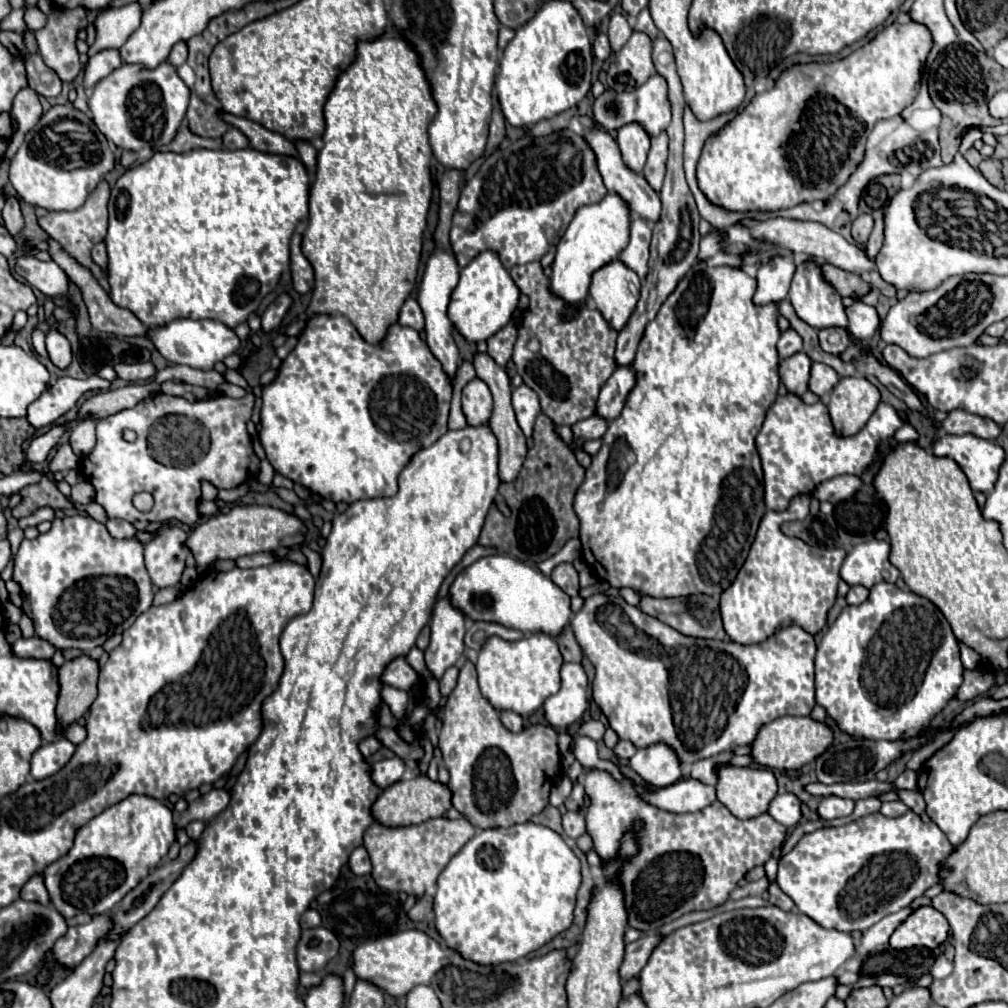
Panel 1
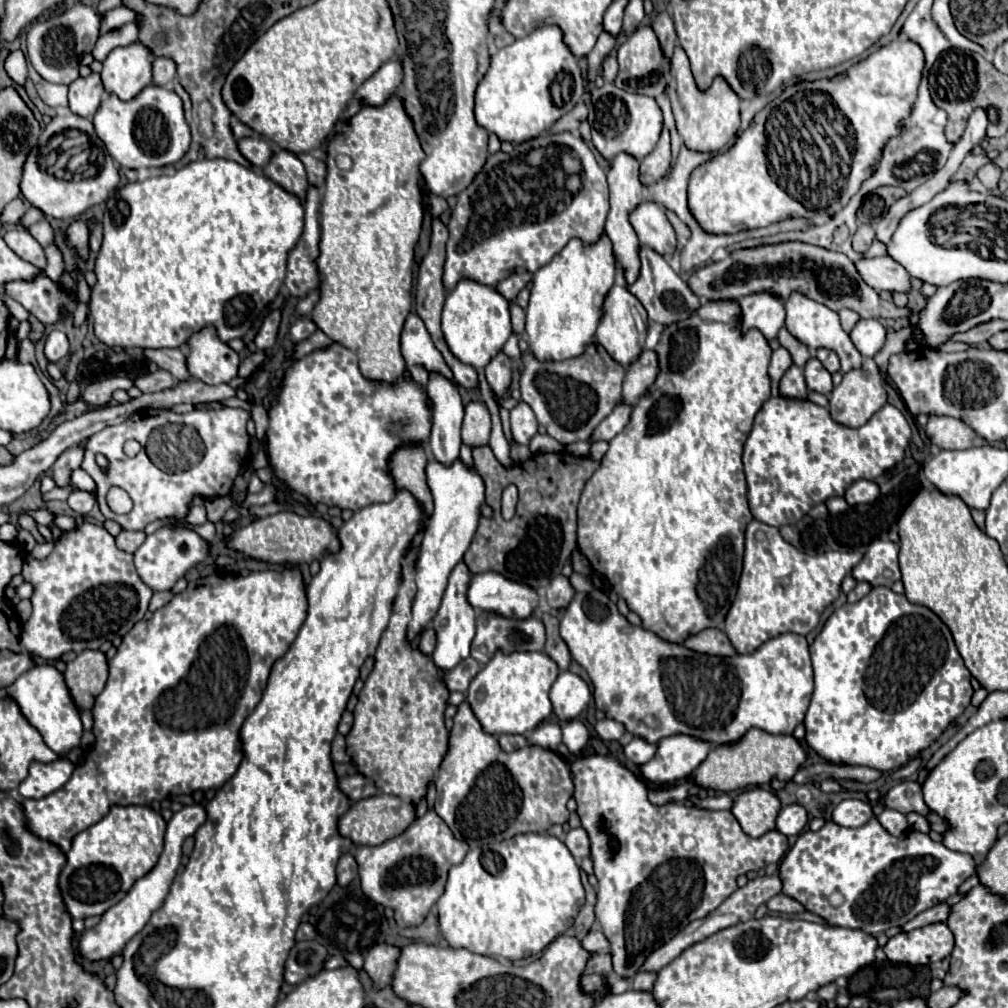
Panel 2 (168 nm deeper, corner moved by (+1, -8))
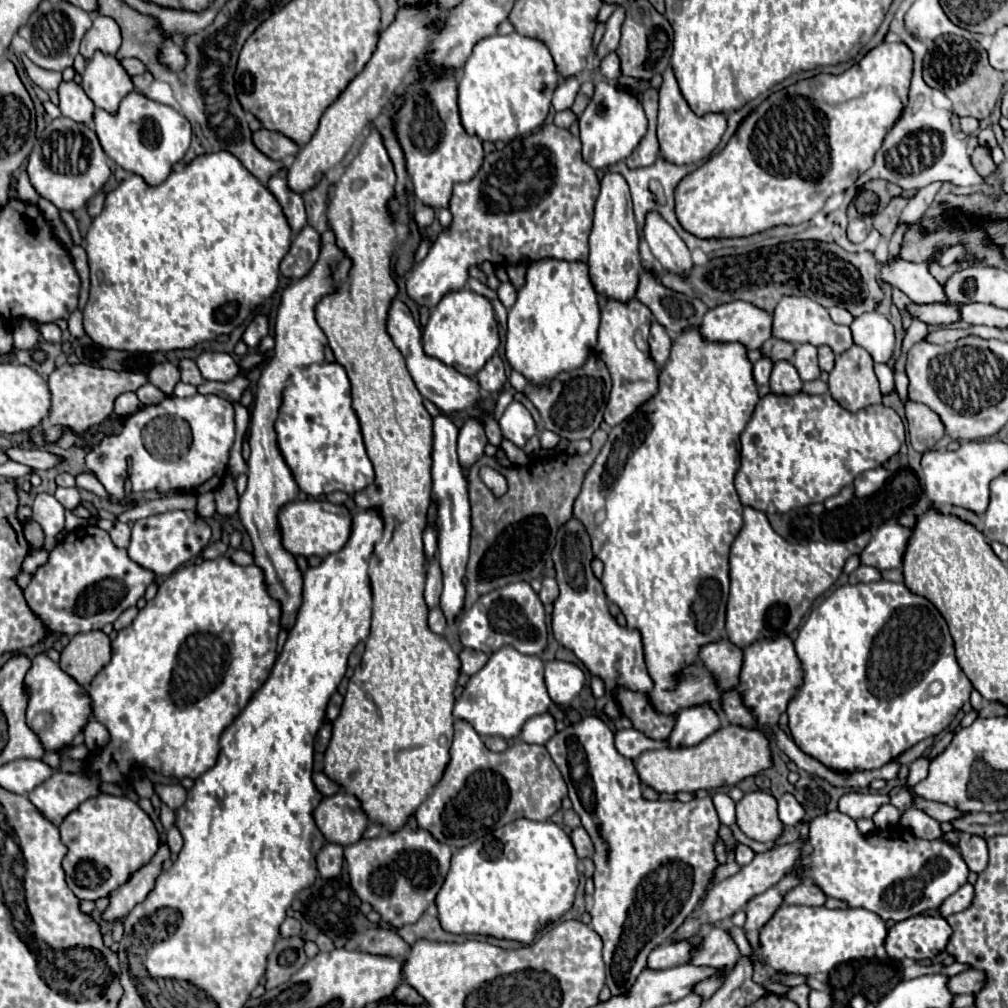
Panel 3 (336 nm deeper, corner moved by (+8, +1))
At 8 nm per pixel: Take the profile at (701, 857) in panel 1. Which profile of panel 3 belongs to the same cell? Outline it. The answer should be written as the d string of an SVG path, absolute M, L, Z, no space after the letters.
M596 715L582 717L578 723L570 723L562 731L556 731L546 749L568 783L568 797L572 799L574 811L580 815L582 827L590 833L596 847L592 857L596 865L596 891L590 925L604 941L602 955L606 963L608 989L612 995L626 995L636 977L646 969L648 955L678 931L702 899L718 865L714 857L714 841L718 839L720 821L710 795L688 803L646 801L642 797L642 785L634 763L616 751L612 729Z

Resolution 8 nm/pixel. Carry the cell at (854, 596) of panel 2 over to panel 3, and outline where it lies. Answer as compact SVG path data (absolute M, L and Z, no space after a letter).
M860 565L854 573L850 573L850 583L872 583L882 579L880 571L876 567L868 567L868 565Z

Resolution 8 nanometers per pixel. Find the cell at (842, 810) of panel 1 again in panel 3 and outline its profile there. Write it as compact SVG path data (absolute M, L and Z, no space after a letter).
M846 793L840 799L840 811L846 813L852 819L872 817L882 805L890 803L890 797L886 793Z

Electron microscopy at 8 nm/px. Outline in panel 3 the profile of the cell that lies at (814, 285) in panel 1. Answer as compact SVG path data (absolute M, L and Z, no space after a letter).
M782 297L772 319L772 337L788 341L792 345L802 345L802 343L810 343L816 347L828 345L834 351L834 355L840 355L854 345L850 329L844 325L836 325L830 319L828 311L816 301L810 301L808 297Z

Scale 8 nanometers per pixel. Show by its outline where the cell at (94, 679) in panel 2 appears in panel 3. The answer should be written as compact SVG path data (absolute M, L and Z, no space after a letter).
M104 631L78 633L62 651L60 667L80 685L88 685L110 661L110 639Z

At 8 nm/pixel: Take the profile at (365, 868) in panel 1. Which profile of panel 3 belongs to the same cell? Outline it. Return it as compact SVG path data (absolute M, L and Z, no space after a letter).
M326 843L316 855L318 875L324 879L334 879L340 875L344 863L344 849L334 843Z

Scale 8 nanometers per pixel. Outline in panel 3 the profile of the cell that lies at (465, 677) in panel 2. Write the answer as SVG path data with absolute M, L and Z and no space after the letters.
M464 649L464 651L460 651L460 661L462 661L462 669L460 671L466 673L466 675L474 675L474 673L478 673L486 665L488 655L482 653L482 651Z

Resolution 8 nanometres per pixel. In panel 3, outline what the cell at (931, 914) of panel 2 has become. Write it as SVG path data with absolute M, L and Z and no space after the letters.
M970 883L962 885L954 895L950 895L950 897L942 903L942 907L940 907L942 917L948 917L948 915L952 915L952 913L960 913L960 911L968 909L968 907L972 905L972 899L974 899L974 887L972 887Z

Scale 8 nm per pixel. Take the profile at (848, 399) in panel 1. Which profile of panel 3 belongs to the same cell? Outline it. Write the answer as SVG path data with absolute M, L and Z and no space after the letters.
M852 345L836 357L828 385L830 395L852 413L868 405L882 403L882 393L874 375L874 361L870 353L858 345Z

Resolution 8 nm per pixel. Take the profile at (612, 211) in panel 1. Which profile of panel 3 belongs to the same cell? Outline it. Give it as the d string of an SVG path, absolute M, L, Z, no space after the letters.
M536 261L528 267L526 283L508 311L506 361L526 377L530 385L550 385L562 371L574 371L596 349L600 325L598 295L588 277L586 263Z

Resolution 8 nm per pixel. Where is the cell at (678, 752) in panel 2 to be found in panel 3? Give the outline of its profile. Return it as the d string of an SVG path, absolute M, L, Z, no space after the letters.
M694 705L678 711L674 731L670 735L670 747L698 745L720 727L720 715L708 705Z

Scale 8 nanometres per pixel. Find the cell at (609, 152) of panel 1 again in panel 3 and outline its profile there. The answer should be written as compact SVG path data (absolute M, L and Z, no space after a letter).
M648 213L644 239L652 255L660 261L660 265L666 271L686 277L694 269L694 261L686 243L674 233L670 225L666 225L666 221L662 221L658 213Z

